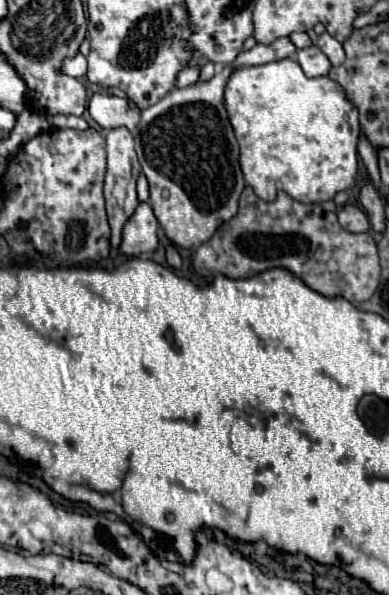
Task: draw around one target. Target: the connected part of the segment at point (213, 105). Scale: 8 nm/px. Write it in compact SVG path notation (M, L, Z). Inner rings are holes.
M279 39L269 47L257 43L253 49L241 51L235 63L215 73L209 81L173 89L159 103L141 111L137 155L151 187L151 207L173 245L187 249L199 247L211 239L221 223L237 213L245 179L239 165L239 143L223 101L223 91L231 73L239 67L273 63L293 55L295 49L289 39ZM165 189L169 189L167 197L163 197Z

